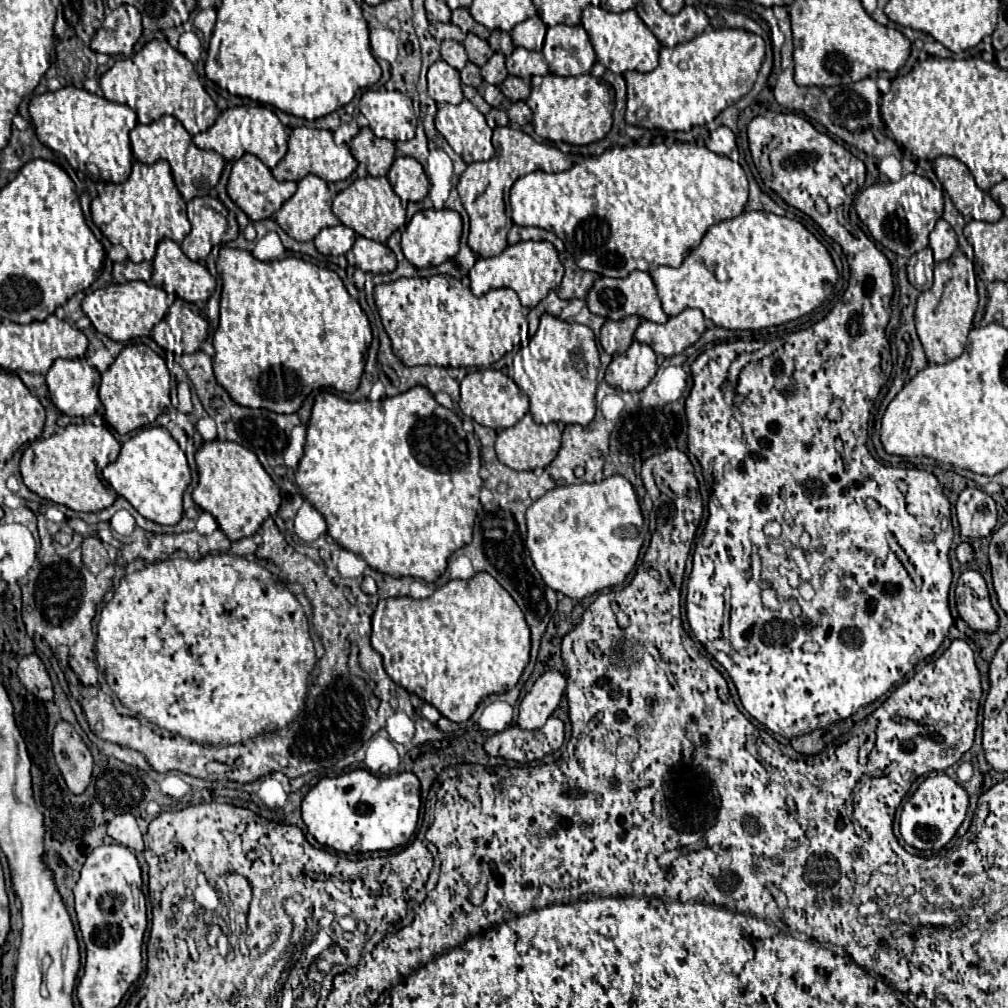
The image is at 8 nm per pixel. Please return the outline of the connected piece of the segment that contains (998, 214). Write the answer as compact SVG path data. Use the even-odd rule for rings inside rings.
M945 155L945 157L935 159L933 169L943 189L949 193L953 205L965 217L965 221L979 219L979 221L993 223L1003 217L1003 211L989 197L989 193L975 185L975 179L969 173L965 163L961 163L955 157Z

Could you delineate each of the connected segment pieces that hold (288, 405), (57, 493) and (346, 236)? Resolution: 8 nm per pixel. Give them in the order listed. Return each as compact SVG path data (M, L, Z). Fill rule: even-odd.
M221 247L219 259L217 259L217 271L221 281L223 281L223 291L220 297L219 327L213 335L213 347L215 347L215 357L213 357L213 369L217 383L227 389L231 399L243 407L253 407L253 409L269 409L275 413L295 413L305 397L315 391L315 389L325 389L331 387L335 391L355 391L359 387L359 379L365 367L365 351L373 339L371 327L367 321L367 315L359 307L359 303L347 293L341 277L331 271L331 269L321 269L309 261L303 261L301 257L285 257L281 261L259 261L255 259L249 251L243 249L233 249L233 247Z
M93 423L67 425L49 439L33 441L21 457L23 483L43 499L65 505L73 511L101 511L113 505L117 493L97 473L119 455L121 443L111 435L107 427L95 427Z
M339 223L335 227L321 229L313 241L315 241L317 251L323 255L343 255L353 247L355 231L351 227Z

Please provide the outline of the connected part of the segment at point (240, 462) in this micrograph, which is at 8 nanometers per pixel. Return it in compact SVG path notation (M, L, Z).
M215 439L199 447L199 451L195 453L195 461L199 483L193 491L193 501L217 519L221 531L231 541L253 535L269 515L277 513L281 505L279 487L263 469L255 453L251 453L247 447L233 441Z

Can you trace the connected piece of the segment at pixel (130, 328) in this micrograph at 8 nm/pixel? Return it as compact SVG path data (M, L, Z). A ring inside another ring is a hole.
M127 281L123 285L113 283L101 289L95 289L93 293L85 295L83 299L83 311L91 319L93 327L107 335L113 341L127 343L137 337L145 337L151 333L151 329L165 319L170 304L168 294L161 287L153 287L145 281Z

